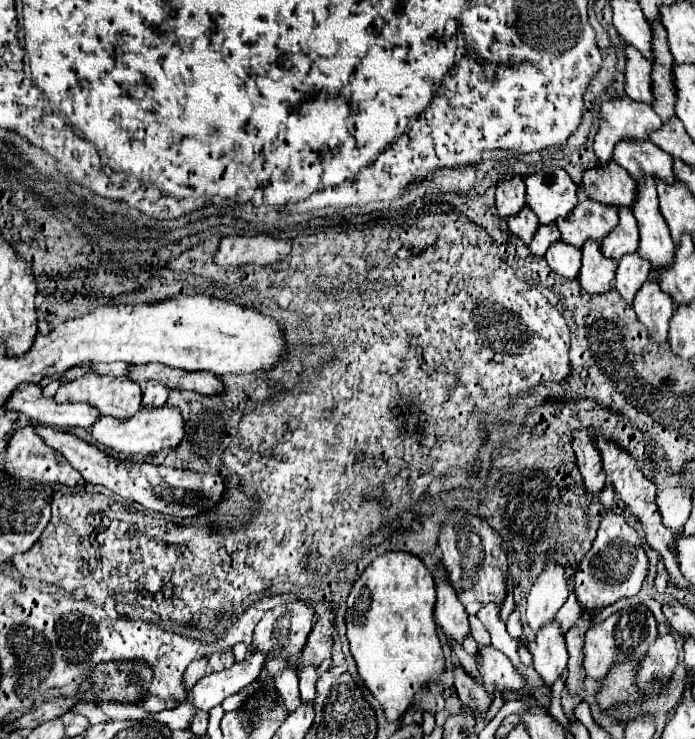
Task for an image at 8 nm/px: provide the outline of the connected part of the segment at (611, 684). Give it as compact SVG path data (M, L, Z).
M618 663L610 673L606 675L606 681L602 683L602 691L598 693L600 707L608 709L618 703L636 703L640 699L638 687L636 687L636 665L634 663Z

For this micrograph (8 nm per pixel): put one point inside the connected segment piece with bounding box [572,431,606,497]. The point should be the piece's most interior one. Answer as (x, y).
(589, 462)

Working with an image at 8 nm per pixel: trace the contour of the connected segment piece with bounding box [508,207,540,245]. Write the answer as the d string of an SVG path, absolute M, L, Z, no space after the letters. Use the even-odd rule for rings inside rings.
M526 207L518 217L514 217L514 221L508 223L508 227L516 237L520 237L528 245L534 239L540 225L538 225L538 217L534 217L534 213L530 213L530 209Z

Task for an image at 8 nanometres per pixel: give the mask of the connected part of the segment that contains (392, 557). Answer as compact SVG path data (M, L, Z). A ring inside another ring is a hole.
M390 551L376 557L364 573L354 581L352 591L346 599L346 627L348 627L348 643L350 653L356 661L358 675L372 697L380 703L386 721L398 721L412 705L414 695L418 691L428 689L432 683L440 681L444 671L444 653L436 633L434 623L434 603L436 603L436 587L426 565L404 551Z

